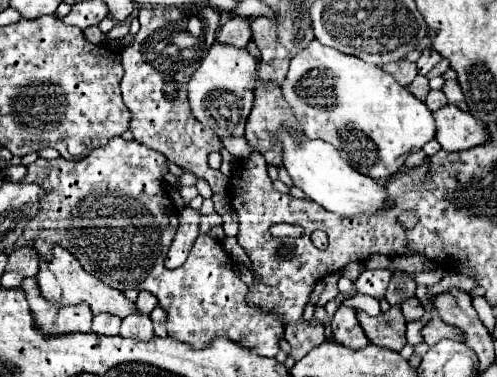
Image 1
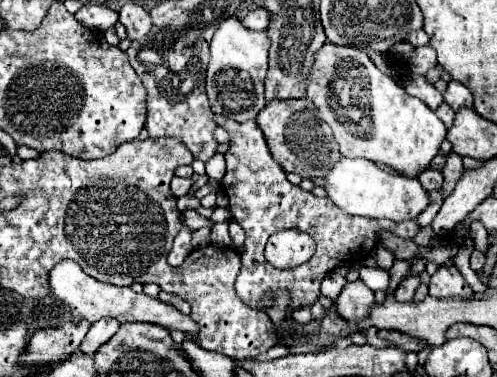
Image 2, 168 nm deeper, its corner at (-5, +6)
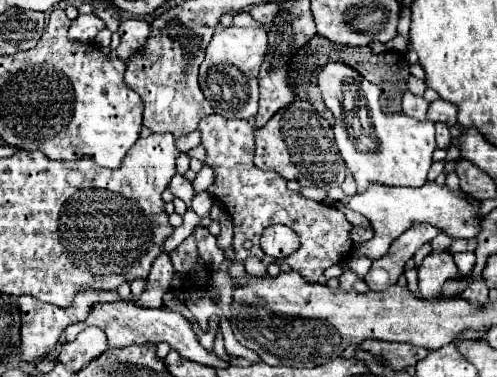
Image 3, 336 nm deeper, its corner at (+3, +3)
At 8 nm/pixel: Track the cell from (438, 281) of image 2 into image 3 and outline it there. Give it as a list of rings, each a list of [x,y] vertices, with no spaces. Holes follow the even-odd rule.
[[[432,251],[418,267],[418,289],[422,297],[436,297],[444,281],[458,277],[458,269],[448,251]]]

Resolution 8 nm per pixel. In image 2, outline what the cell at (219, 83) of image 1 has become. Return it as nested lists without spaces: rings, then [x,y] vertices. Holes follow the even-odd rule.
[[[226,18],[218,26],[210,42],[210,62],[206,70],[206,92],[214,114],[246,122],[256,118],[256,114],[266,106],[264,78],[268,70],[268,46],[270,40],[266,32],[248,30],[236,18]]]

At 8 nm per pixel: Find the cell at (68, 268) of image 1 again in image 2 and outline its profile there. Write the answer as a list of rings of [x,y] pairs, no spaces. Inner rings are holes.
[[[72,260],[58,262],[50,270],[48,286],[50,286],[52,298],[58,300],[74,320],[86,318],[88,322],[96,322],[100,318],[110,316],[110,318],[116,318],[118,322],[150,322],[150,324],[158,324],[164,328],[192,332],[192,334],[196,334],[196,328],[198,328],[190,316],[182,314],[174,306],[164,304],[158,298],[150,298],[144,292],[136,294],[132,288],[122,288],[122,286],[112,286],[108,282],[100,282],[100,280],[84,274],[84,270],[80,270],[80,266]]]

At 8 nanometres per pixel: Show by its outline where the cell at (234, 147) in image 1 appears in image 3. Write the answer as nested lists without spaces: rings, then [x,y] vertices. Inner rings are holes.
[[[198,131],[188,133],[188,135],[180,137],[180,139],[176,139],[176,149],[180,149],[182,153],[188,153],[190,149],[194,149],[198,145],[200,145],[200,133]]]

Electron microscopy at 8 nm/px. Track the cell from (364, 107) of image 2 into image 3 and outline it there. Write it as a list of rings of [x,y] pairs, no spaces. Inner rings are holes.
[[[344,63],[326,65],[318,73],[318,87],[326,107],[334,113],[336,143],[348,171],[356,179],[358,193],[374,183],[392,187],[420,187],[426,183],[436,149],[430,121],[416,121],[404,113],[384,113],[380,89]]]

